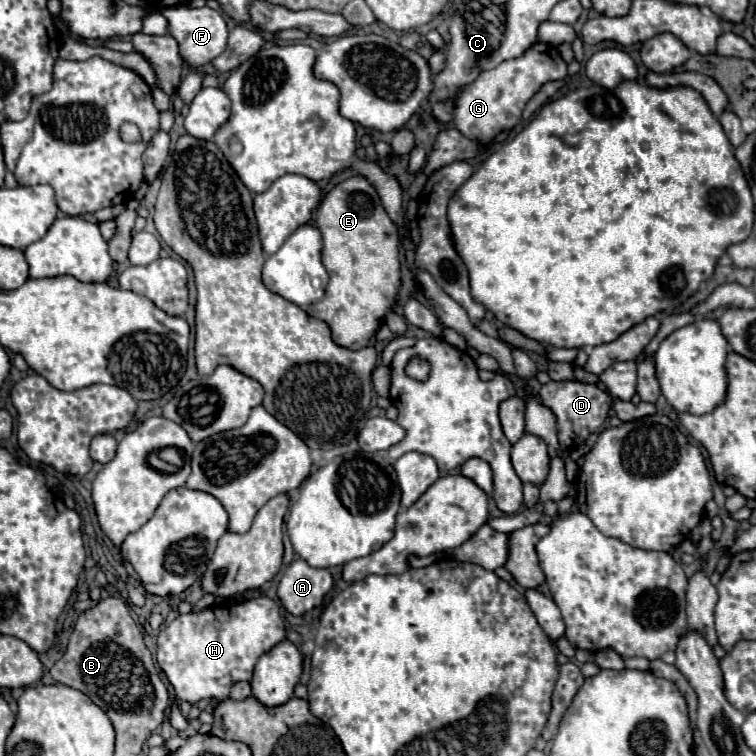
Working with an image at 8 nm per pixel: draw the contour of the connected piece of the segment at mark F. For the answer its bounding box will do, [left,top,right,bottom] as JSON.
[162,5,228,67]

